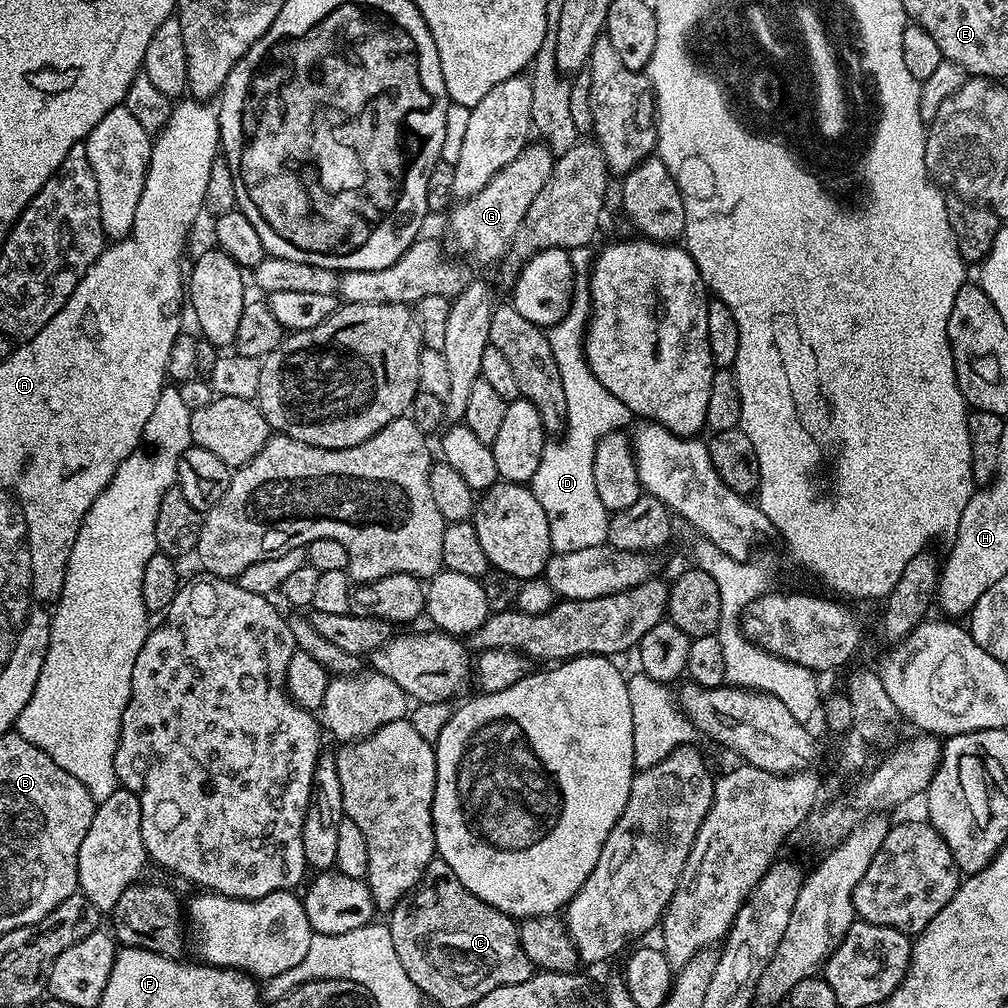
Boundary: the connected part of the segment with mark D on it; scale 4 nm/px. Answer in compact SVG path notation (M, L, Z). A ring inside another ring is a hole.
M580 372L580 376L572 376L572 380L588 380L588 384L584 384L584 388L568 388L564 431L559 438L549 439L545 443L542 462L538 462L538 470L534 470L534 478L530 482L534 498L542 502L542 510L546 510L546 522L550 522L553 553L586 550L586 546L598 546L607 541L610 513L606 506L602 506L602 498L598 498L598 486L594 486L594 454L600 441L609 432L623 429L623 424L630 420L629 413L622 410L618 398L602 394L600 383L596 381L594 374L584 376L584 372Z

